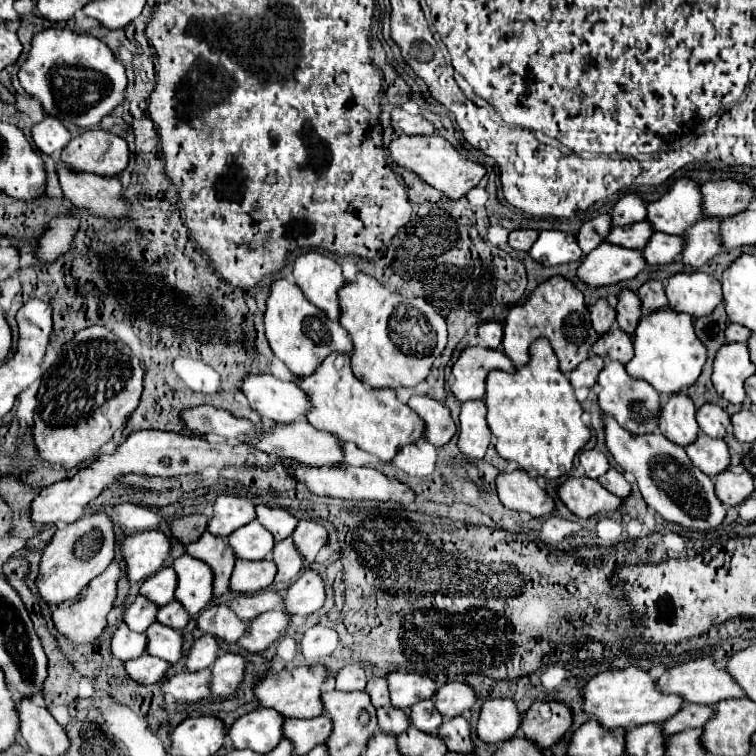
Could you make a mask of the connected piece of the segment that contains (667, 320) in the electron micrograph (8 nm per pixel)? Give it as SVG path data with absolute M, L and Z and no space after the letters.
M661 309L661 313L643 315L643 319L635 331L635 357L629 361L629 367L625 367L625 369L633 379L647 381L651 387L657 389L657 393L675 395L675 393L685 391L687 387L691 387L697 381L705 361L707 361L707 349L695 335L693 319L687 313L673 313L671 309Z

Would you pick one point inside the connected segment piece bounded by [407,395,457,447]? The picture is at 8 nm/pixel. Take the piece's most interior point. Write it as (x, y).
(440, 428)

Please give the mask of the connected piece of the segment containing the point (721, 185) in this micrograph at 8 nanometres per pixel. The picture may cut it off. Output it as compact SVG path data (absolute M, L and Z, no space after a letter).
M709 181L701 185L701 207L703 217L725 219L735 213L741 213L751 201L755 201L755 191L737 181Z

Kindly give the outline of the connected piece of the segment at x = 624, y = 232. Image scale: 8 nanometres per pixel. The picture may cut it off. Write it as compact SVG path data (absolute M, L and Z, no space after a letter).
M633 223L633 225L625 225L621 229L611 229L609 235L605 237L605 243L611 245L621 245L627 249L643 249L645 241L653 235L653 231L649 229L649 225L643 223Z

